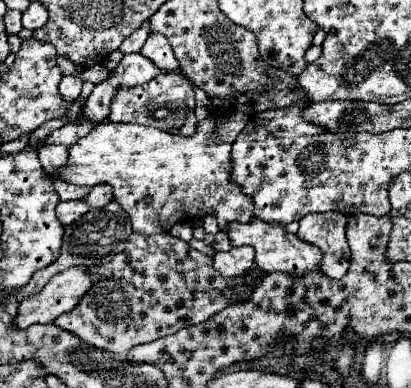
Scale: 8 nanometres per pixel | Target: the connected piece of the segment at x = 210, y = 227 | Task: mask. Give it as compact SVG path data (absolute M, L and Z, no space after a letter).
M214 213L204 215L204 219L202 219L202 227L204 227L204 231L206 231L206 239L204 239L204 243L206 243L206 245L212 245L212 237L220 231L220 227L218 227L218 223L216 223L216 215L214 215Z

